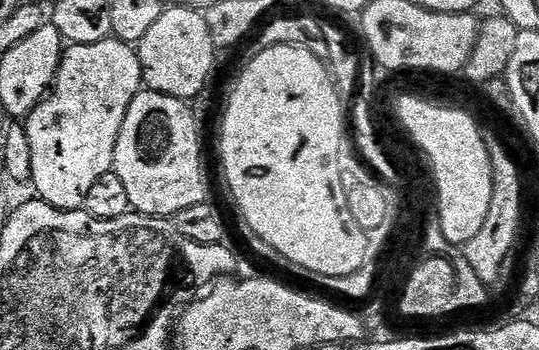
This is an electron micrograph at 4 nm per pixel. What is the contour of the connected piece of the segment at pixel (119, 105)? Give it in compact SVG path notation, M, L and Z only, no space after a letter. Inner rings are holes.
M110 36L102 43L68 45L60 60L56 82L52 91L26 119L25 134L30 141L32 180L35 196L56 209L79 209L83 206L90 187L94 187L102 175L113 172L114 147L118 143L118 131L126 119L130 103L142 91L144 72L140 54L133 46Z

